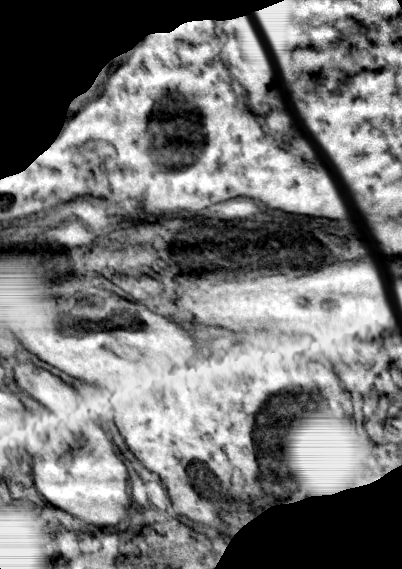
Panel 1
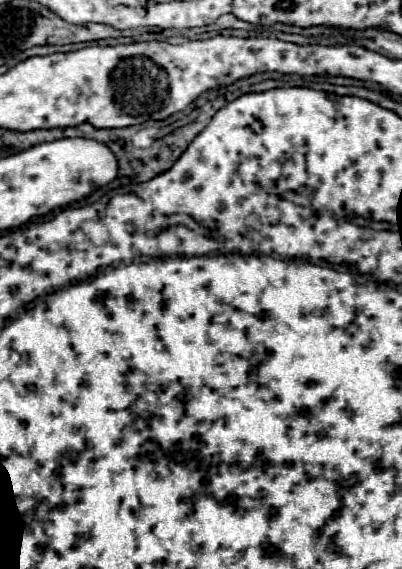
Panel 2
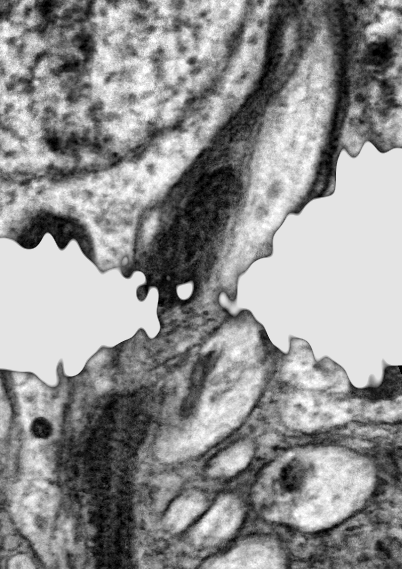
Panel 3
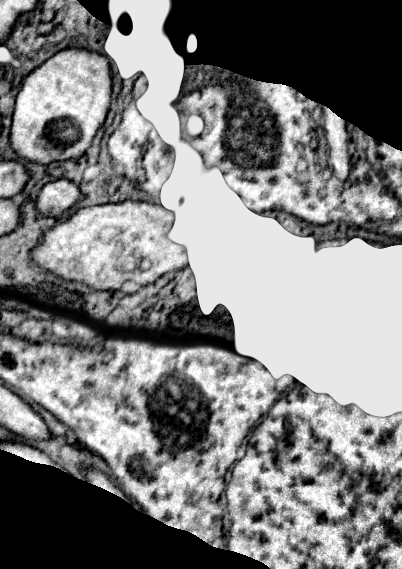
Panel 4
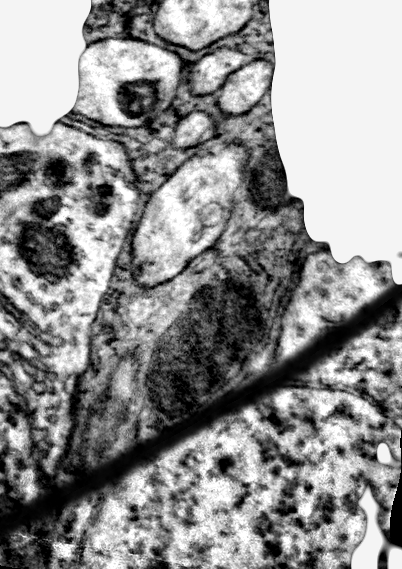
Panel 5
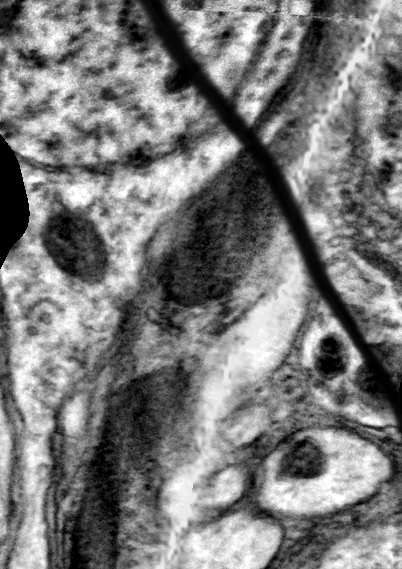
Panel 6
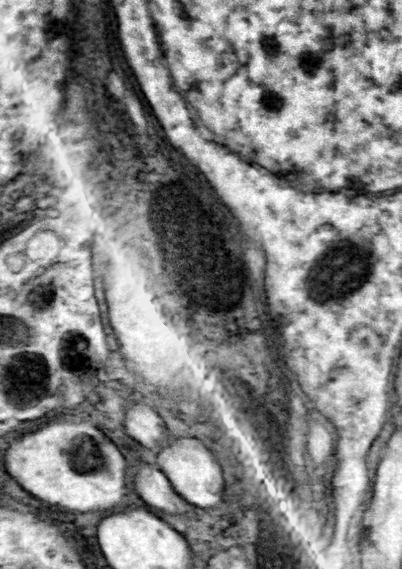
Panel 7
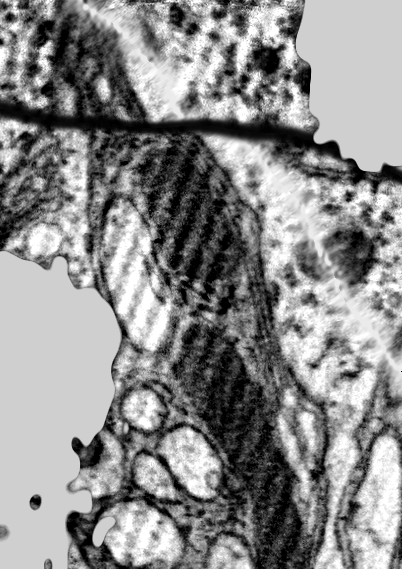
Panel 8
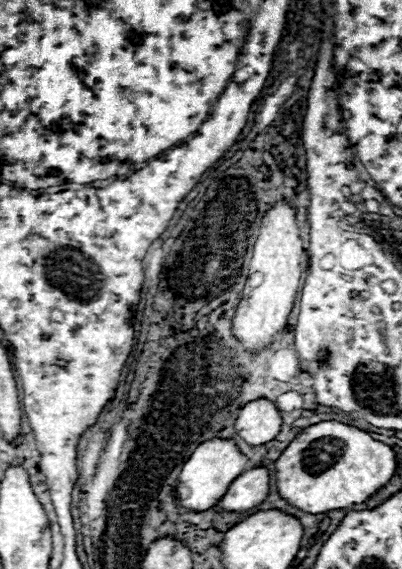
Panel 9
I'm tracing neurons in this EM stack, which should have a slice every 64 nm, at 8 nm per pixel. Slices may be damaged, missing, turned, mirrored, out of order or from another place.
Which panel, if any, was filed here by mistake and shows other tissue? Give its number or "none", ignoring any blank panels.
2

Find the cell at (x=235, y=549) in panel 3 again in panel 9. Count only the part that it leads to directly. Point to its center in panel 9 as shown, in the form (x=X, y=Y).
(x=261, y=548)

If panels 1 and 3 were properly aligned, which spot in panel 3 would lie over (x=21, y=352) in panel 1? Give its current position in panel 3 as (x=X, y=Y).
(x=183, y=472)

